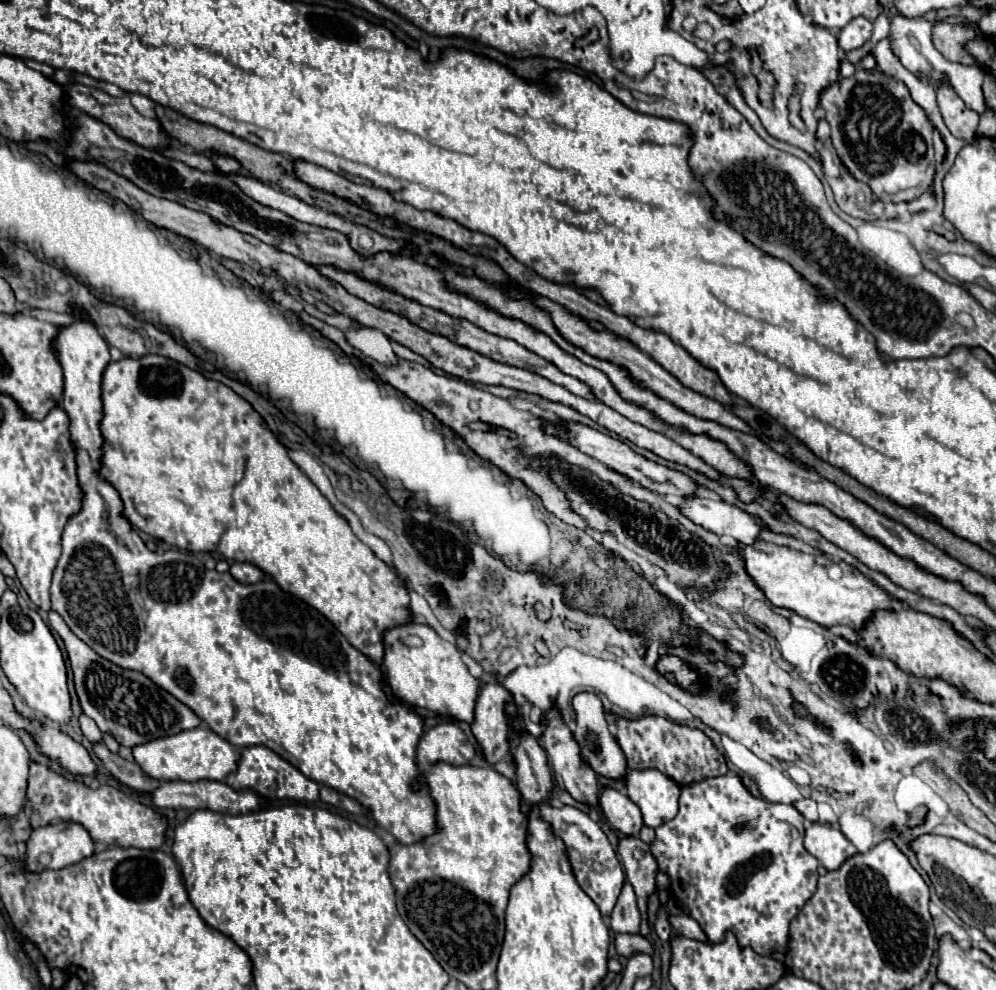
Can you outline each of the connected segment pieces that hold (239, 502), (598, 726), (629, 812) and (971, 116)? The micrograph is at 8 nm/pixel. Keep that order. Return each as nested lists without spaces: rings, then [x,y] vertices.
[[[142,356],[142,358],[122,358],[118,362],[110,362],[102,374],[102,420],[100,420],[100,432],[102,432],[102,460],[100,460],[100,470],[98,474],[116,488],[122,500],[122,514],[126,520],[150,534],[156,536],[168,544],[174,544],[178,548],[188,548],[192,552],[210,552],[214,548],[228,560],[238,560],[238,562],[252,562],[260,570],[268,572],[282,590],[298,596],[300,600],[308,602],[314,606],[318,612],[322,612],[344,636],[346,640],[360,650],[364,656],[368,656],[374,664],[382,664],[384,656],[384,644],[382,644],[382,632],[396,626],[396,624],[406,624],[410,622],[410,594],[402,584],[394,584],[394,572],[390,570],[388,564],[378,560],[372,550],[362,544],[354,532],[350,530],[348,522],[330,506],[330,502],[320,494],[320,490],[310,482],[306,474],[300,472],[300,468],[290,460],[284,444],[278,440],[276,434],[272,434],[262,418],[250,408],[246,400],[242,400],[238,394],[234,394],[228,386],[208,380],[202,374],[170,360],[164,356]]]
[[[580,692],[572,700],[572,708],[576,714],[576,728],[574,728],[572,736],[580,748],[582,762],[588,764],[596,776],[604,776],[610,780],[624,780],[626,778],[626,756],[624,756],[620,744],[616,742],[614,734],[608,728],[600,696],[594,692]]]
[[[604,788],[600,794],[600,806],[612,828],[626,836],[638,836],[644,822],[640,808],[628,796],[620,794],[614,788]]]
[[[946,82],[936,88],[936,100],[938,100],[938,108],[940,108],[940,114],[942,114],[944,124],[948,126],[948,130],[956,138],[974,140],[978,120],[980,120],[978,112],[974,112],[972,108],[966,108],[962,98]]]

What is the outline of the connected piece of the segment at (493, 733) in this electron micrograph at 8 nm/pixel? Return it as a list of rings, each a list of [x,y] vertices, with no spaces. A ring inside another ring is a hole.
[[[486,684],[476,698],[474,722],[470,726],[482,750],[482,758],[492,766],[506,758],[512,728],[520,728],[512,726],[504,714],[504,702],[510,700],[510,692],[500,684]]]

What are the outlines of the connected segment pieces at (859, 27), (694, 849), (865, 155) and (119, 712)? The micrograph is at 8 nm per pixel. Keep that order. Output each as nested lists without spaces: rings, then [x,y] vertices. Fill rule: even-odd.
[[[858,16],[858,18],[850,20],[850,24],[846,24],[838,32],[838,46],[844,52],[850,52],[850,50],[860,48],[864,42],[868,42],[870,36],[872,36],[872,22],[868,22],[866,18]]]
[[[728,772],[724,776],[706,778],[706,780],[700,780],[700,782],[684,786],[682,794],[680,794],[680,812],[678,812],[678,816],[674,820],[670,820],[670,822],[666,822],[666,824],[656,828],[656,838],[652,840],[650,850],[652,850],[652,856],[658,862],[660,872],[668,874],[668,878],[670,878],[670,894],[672,894],[672,898],[676,894],[676,898],[688,908],[688,914],[700,924],[700,928],[704,930],[708,940],[722,942],[724,940],[724,932],[730,930],[730,932],[736,934],[736,938],[738,938],[738,942],[742,946],[750,946],[760,956],[770,956],[774,950],[786,952],[788,940],[790,940],[790,930],[788,930],[790,920],[802,910],[804,902],[814,894],[814,888],[816,888],[816,882],[818,882],[818,872],[816,872],[818,870],[818,860],[804,848],[802,840],[804,840],[804,818],[792,804],[774,804],[774,802],[762,800],[762,798],[756,798],[756,796],[752,796],[746,790],[742,778],[736,772]]]
[[[858,68],[852,78],[842,78],[840,82],[828,86],[820,94],[820,104],[826,110],[826,120],[832,128],[830,138],[842,164],[856,180],[868,184],[882,202],[908,202],[922,196],[932,186],[936,172],[932,146],[934,126],[928,114],[912,100],[904,82],[882,74],[880,70]]]
[[[50,612],[48,618],[52,630],[58,632],[58,636],[64,640],[82,712],[90,716],[102,732],[112,734],[120,744],[132,748],[136,744],[144,744],[162,736],[172,736],[182,730],[192,730],[202,724],[202,720],[186,704],[156,686],[142,672],[122,670],[120,666],[98,656],[88,644],[84,644],[78,636],[70,632],[66,622],[56,612]]]

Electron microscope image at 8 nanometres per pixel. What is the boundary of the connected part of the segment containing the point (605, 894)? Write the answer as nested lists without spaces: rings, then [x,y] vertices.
[[[542,804],[540,806],[540,816],[546,822],[550,822],[554,834],[564,840],[568,856],[570,856],[570,864],[574,868],[574,874],[576,874],[576,880],[578,880],[580,888],[596,902],[602,916],[608,916],[612,912],[616,900],[618,900],[620,890],[622,890],[624,872],[622,872],[620,862],[618,862],[616,850],[610,844],[604,830],[588,814],[584,814],[582,810],[572,808],[572,806],[564,806],[560,810],[560,808],[554,808],[550,804]]]

